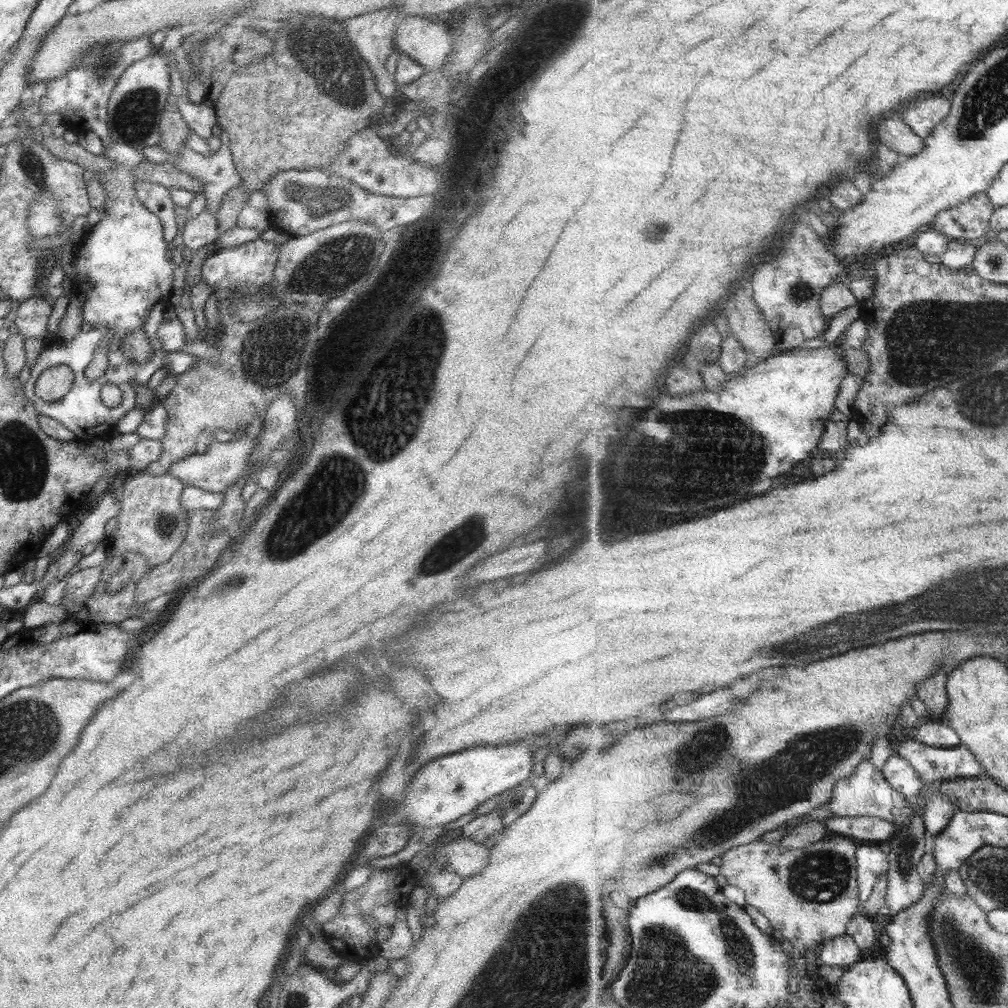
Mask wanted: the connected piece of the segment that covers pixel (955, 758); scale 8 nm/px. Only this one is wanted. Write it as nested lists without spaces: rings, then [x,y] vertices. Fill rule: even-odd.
[[[910,738],[901,742],[897,755],[907,760],[926,785],[956,778],[984,776],[983,766],[967,746],[935,748]]]

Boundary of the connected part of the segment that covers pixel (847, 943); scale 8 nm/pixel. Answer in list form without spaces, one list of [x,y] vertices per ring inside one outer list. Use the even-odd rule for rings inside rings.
[[[845,933],[843,936],[823,942],[817,951],[817,961],[819,964],[849,968],[861,960],[862,953],[862,948],[855,939]]]

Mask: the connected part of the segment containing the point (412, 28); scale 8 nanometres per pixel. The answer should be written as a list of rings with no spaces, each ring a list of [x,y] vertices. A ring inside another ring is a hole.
[[[405,16],[392,33],[396,52],[406,54],[423,70],[441,71],[452,49],[452,35],[438,20]]]

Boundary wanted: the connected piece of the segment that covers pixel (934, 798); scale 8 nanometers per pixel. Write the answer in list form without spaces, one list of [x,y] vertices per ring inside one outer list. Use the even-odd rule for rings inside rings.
[[[940,792],[932,794],[926,801],[922,816],[926,830],[933,835],[941,834],[956,812],[959,812],[958,808],[946,794]]]

